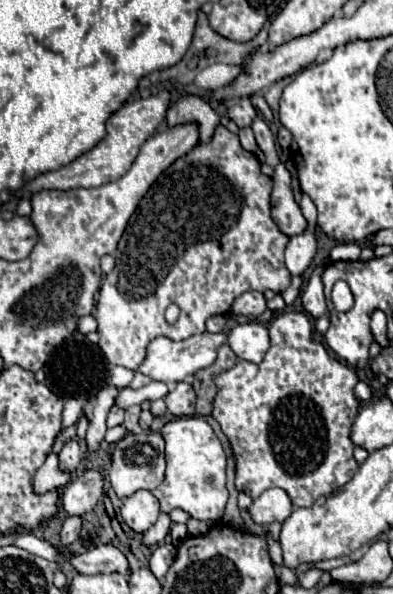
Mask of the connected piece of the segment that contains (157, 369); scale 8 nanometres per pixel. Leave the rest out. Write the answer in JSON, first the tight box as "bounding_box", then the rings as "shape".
{"bounding_box":[139,331,227,383],"shape":[[[219,331],[219,333],[199,333],[199,335],[193,335],[189,339],[183,339],[183,341],[171,341],[167,337],[157,337],[155,341],[149,343],[149,351],[147,351],[147,357],[145,361],[141,363],[139,371],[155,381],[163,381],[163,383],[171,383],[171,381],[185,381],[187,377],[195,375],[199,369],[205,369],[209,365],[215,363],[217,359],[217,349],[227,343],[227,333],[225,331]]]}

